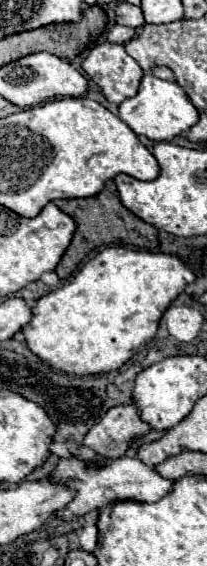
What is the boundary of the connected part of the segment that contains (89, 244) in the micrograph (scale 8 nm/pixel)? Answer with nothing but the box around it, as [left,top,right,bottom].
[54,181,158,279]

